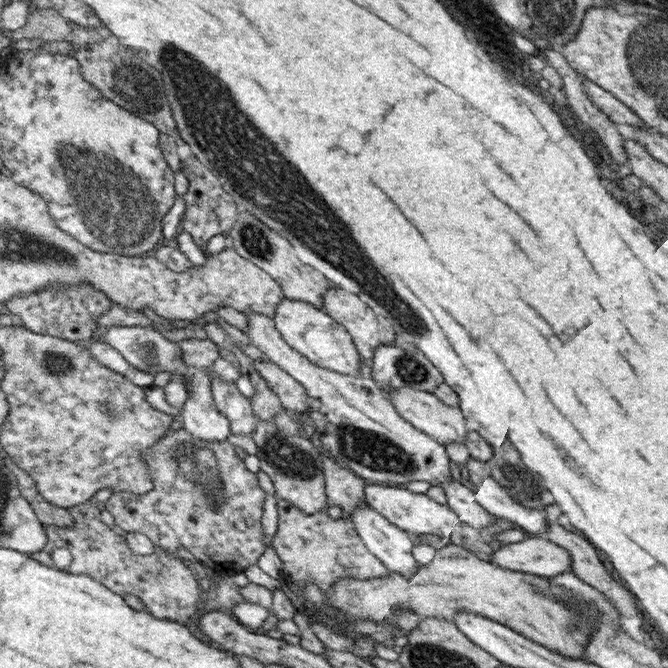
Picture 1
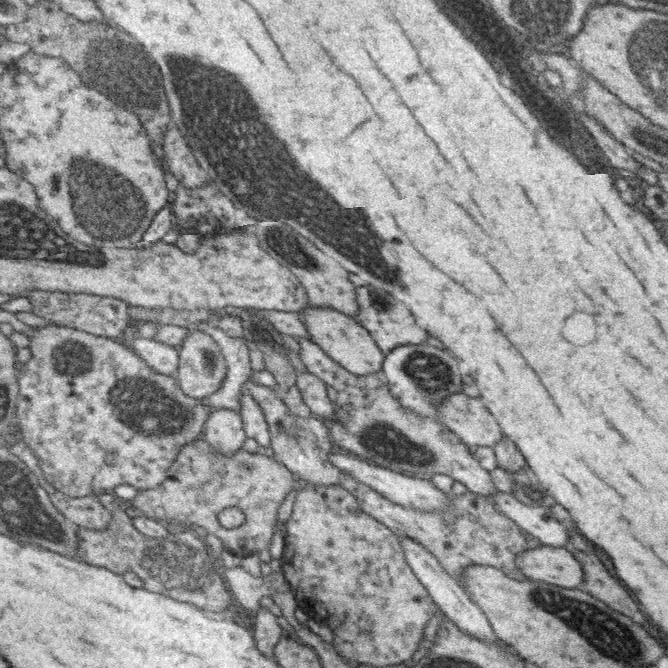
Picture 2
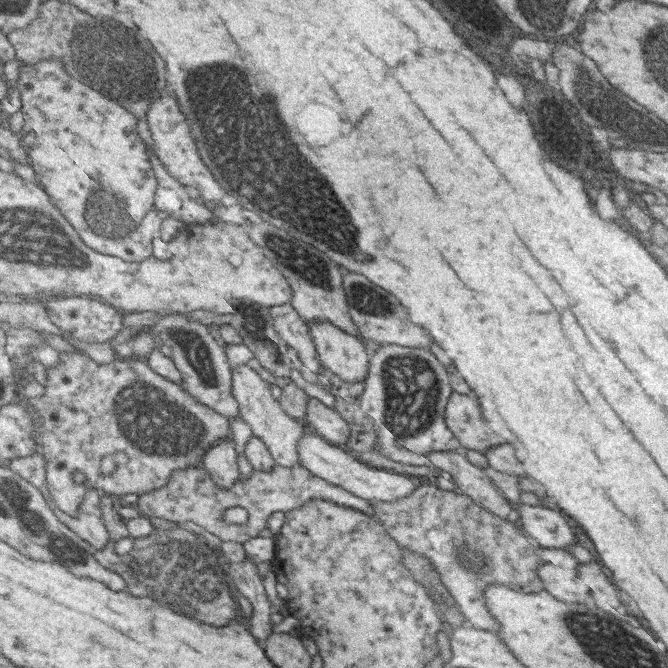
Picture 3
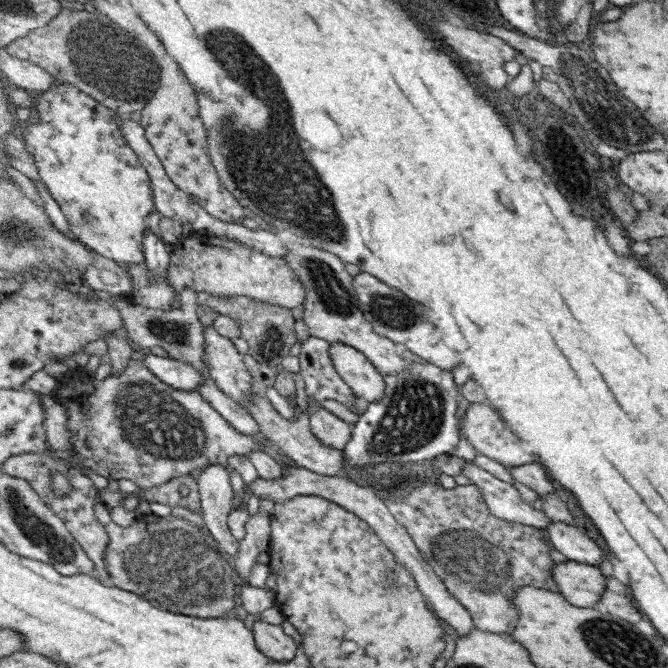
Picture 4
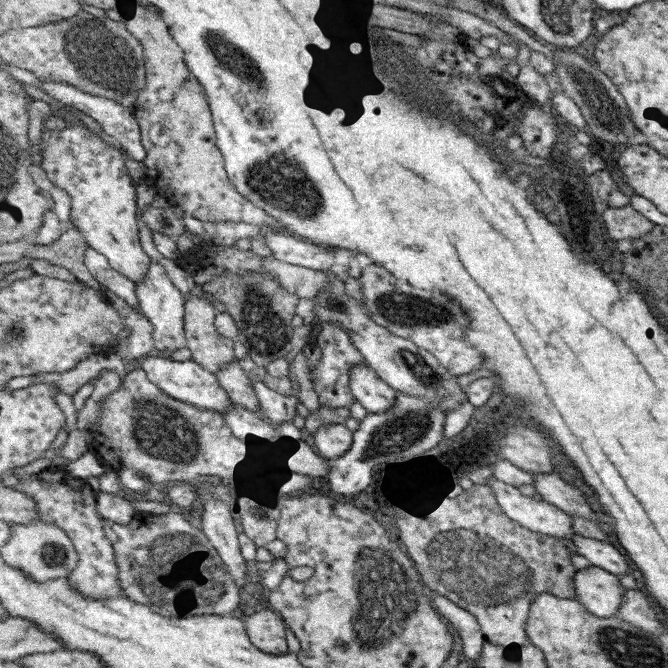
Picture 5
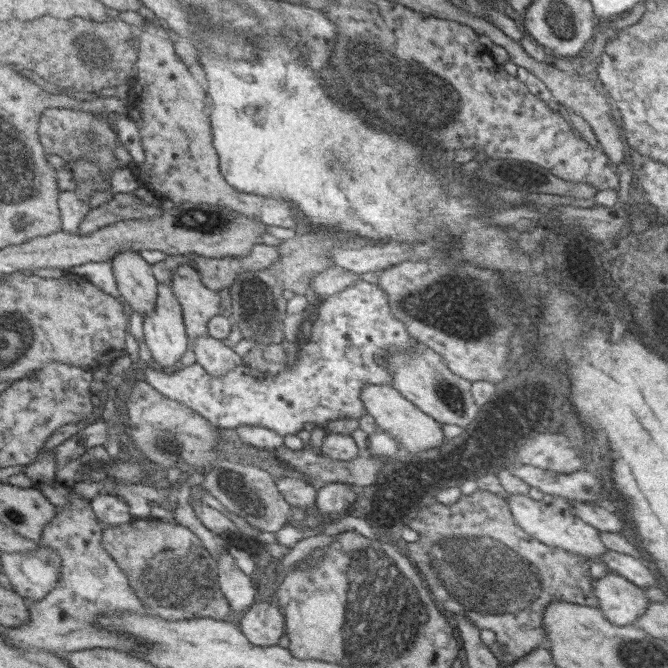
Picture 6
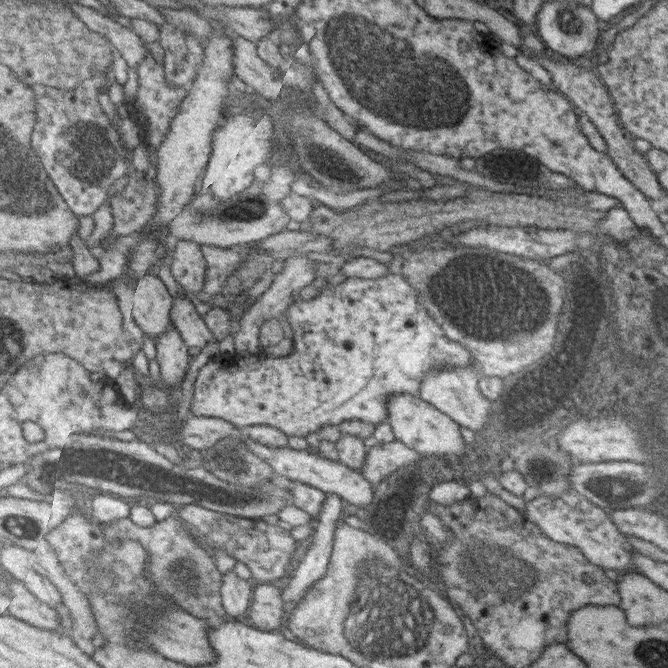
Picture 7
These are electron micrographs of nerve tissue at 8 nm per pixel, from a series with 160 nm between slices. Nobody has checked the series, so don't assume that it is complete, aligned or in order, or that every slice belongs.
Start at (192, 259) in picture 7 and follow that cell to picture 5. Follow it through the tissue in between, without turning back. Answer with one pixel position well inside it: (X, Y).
(210, 350)

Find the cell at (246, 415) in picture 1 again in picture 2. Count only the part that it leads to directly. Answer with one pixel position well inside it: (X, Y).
(257, 426)

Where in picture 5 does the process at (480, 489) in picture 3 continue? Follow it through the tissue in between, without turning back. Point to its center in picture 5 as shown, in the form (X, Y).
(540, 516)

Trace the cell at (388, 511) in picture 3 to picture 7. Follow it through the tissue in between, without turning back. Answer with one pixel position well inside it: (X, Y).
(518, 586)

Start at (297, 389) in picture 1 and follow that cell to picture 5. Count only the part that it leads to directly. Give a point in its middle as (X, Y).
(332, 441)

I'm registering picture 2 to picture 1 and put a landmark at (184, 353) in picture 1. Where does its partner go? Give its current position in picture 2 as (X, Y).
(201, 344)

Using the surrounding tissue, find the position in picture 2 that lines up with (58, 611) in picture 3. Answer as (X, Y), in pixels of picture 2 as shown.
(61, 604)

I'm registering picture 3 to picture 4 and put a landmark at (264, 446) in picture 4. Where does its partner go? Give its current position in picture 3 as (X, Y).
(271, 452)

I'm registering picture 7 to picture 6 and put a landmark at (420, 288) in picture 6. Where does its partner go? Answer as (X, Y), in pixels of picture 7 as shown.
(424, 281)

